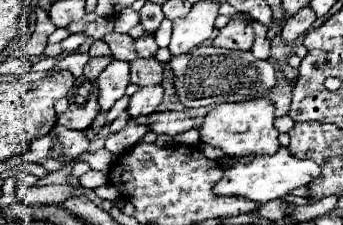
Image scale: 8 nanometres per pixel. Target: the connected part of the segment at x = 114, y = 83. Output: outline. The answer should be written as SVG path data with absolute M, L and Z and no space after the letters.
M112 60L98 76L100 86L100 116L96 118L96 124L92 122L94 132L98 132L104 126L104 114L112 108L112 104L124 96L126 86L130 84L130 64L126 60Z

